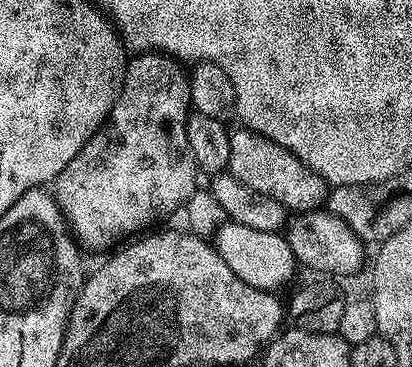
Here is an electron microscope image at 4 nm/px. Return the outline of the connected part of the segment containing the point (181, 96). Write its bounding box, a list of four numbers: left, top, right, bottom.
[53,53,201,248]

